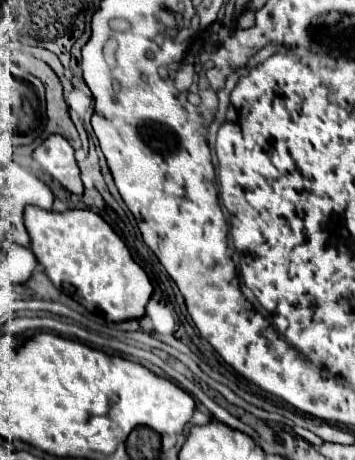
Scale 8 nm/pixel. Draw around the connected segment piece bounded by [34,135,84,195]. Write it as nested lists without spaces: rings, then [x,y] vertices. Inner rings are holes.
[[[50,135],[34,151],[34,159],[42,165],[46,173],[58,179],[64,185],[64,189],[68,189],[74,195],[82,195],[84,187],[80,179],[80,169],[74,159],[74,149],[62,135]]]

